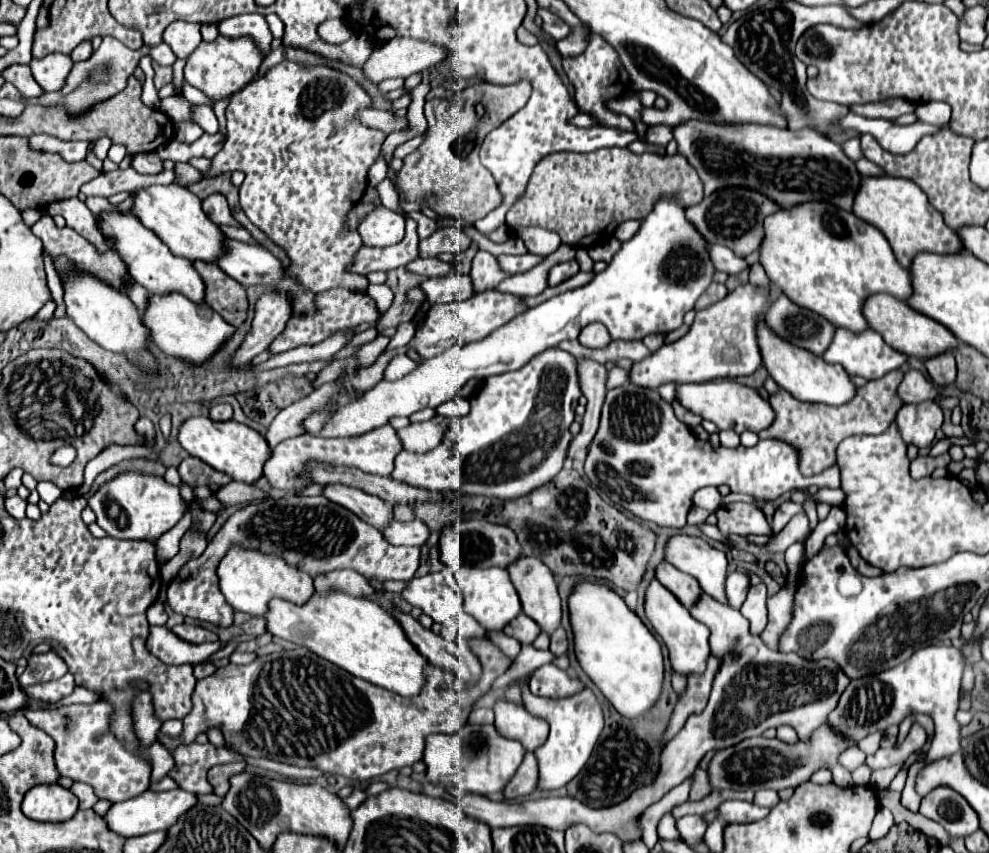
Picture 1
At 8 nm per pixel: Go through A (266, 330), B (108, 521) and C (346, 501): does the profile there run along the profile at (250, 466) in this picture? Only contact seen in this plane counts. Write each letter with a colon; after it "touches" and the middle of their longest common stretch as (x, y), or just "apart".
A: apart
B: apart
C: apart

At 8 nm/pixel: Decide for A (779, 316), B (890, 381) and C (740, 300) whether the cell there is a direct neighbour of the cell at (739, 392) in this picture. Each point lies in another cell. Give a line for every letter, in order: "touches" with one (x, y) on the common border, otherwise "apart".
A: apart
B: touches (773, 419)
C: touches (707, 381)

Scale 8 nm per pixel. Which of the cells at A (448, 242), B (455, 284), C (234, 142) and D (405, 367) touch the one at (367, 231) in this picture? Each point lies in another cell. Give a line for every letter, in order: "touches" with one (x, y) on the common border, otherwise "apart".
A: apart
B: apart
C: touches (360, 237)
D: apart

